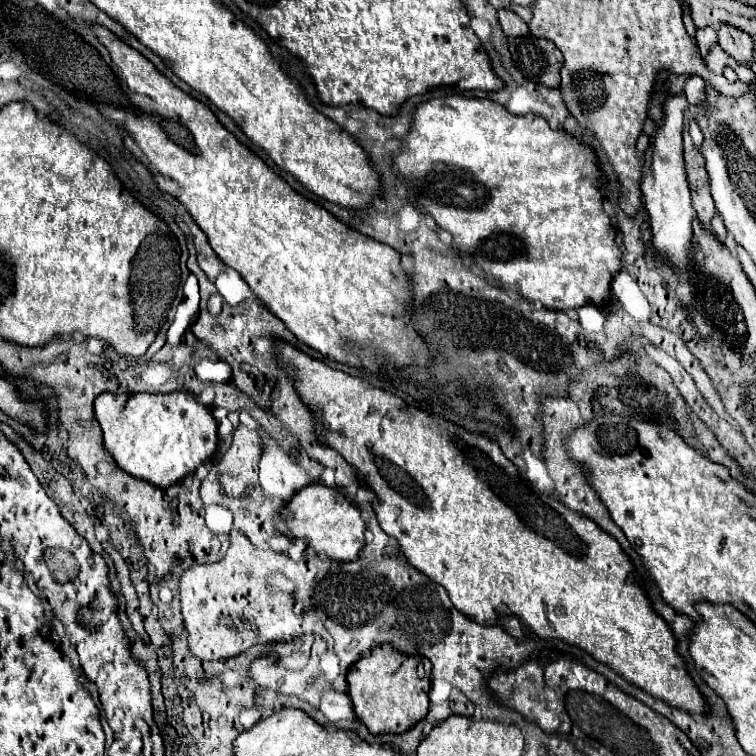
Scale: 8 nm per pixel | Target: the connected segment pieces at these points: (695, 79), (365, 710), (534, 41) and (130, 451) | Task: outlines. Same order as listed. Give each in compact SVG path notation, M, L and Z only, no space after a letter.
M690 76L684 86L684 94L690 104L700 104L704 100L704 80L700 76Z
M378 644L366 658L360 658L348 670L348 694L354 702L356 716L368 726L372 734L400 734L414 726L428 714L428 690L432 664L424 656L410 656L390 648L392 644Z
M528 34L512 38L510 52L516 68L524 74L526 80L550 88L556 88L560 84L560 68L564 64L564 58L552 42Z
M190 392L172 394L100 394L96 398L96 418L104 432L104 448L114 456L116 464L128 474L142 478L154 486L166 488L194 472L202 462L218 450L218 424L212 410L196 400Z

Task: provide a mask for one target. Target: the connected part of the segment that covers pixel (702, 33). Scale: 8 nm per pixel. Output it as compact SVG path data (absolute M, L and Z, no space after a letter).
M706 26L706 28L696 28L696 42L698 42L698 48L702 52L702 56L708 54L710 46L716 44L716 30Z

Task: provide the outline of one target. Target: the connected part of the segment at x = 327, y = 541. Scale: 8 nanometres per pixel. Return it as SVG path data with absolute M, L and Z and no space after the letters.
M314 482L302 488L290 502L288 508L292 510L292 518L286 518L288 534L296 538L306 538L308 544L316 552L326 552L330 560L356 560L360 548L364 546L364 530L366 524L360 516L358 506L354 506L336 486L330 488L322 482Z

